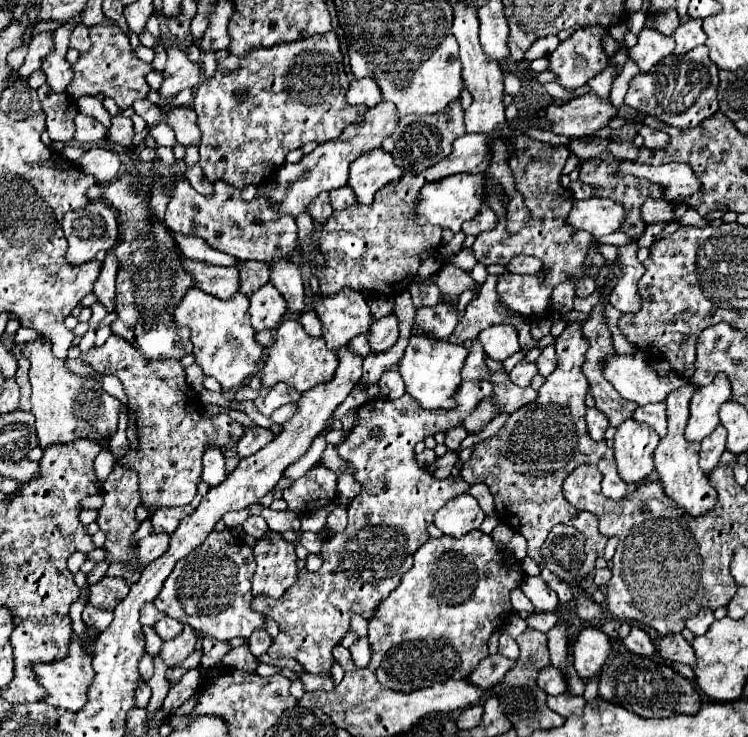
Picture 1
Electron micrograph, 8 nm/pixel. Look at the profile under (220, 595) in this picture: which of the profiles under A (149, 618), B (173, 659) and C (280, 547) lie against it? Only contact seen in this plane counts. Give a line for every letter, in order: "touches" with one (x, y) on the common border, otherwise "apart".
A: touches (159, 608)
B: touches (190, 626)
C: touches (253, 574)

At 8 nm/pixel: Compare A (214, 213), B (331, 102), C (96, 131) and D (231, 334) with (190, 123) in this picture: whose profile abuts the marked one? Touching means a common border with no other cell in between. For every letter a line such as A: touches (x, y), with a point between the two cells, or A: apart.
A: apart
B: touches (197, 125)
C: apart
D: apart

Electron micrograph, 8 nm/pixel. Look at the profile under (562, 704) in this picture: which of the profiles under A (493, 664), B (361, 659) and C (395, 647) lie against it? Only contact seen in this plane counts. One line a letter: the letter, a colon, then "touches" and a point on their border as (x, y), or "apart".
A: apart
B: apart
C: apart

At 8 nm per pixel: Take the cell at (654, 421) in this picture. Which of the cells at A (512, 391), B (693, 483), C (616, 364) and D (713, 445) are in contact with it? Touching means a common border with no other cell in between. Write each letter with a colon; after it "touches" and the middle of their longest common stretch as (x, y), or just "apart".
A: apart
B: touches (666, 420)
C: touches (651, 402)
D: apart

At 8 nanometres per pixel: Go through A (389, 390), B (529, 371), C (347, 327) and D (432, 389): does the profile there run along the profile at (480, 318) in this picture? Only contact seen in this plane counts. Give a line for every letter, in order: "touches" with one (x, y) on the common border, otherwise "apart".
A: apart
B: touches (515, 365)
C: apart
D: touches (455, 344)

